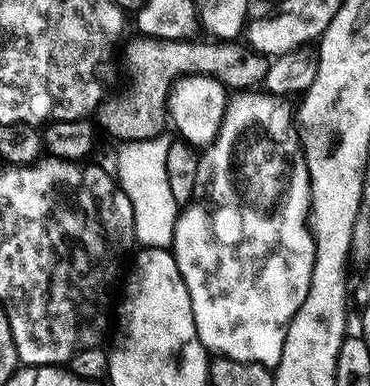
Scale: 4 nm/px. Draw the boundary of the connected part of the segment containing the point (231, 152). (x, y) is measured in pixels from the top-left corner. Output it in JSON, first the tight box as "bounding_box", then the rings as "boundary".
{"bounding_box":[171,90,316,370],"boundary":[[[244,90],[239,94],[233,95],[228,101],[228,109],[224,115],[222,126],[216,135],[216,141],[209,145],[203,151],[200,157],[200,169],[197,174],[197,185],[194,186],[192,200],[183,207],[180,217],[176,220],[176,229],[174,230],[174,238],[172,239],[171,253],[178,262],[178,270],[182,274],[182,282],[186,282],[186,290],[190,294],[190,306],[194,310],[194,326],[198,330],[198,338],[208,349],[209,353],[216,356],[228,356],[231,360],[238,362],[250,362],[251,364],[261,364],[263,368],[275,370],[278,362],[282,358],[282,342],[286,342],[286,330],[288,323],[294,318],[294,314],[298,314],[298,306],[302,306],[302,302],[306,302],[306,290],[310,290],[310,274],[314,274],[314,254],[316,253],[316,243],[312,236],[242,236],[242,220],[240,220],[240,212],[238,212],[238,204],[234,202],[234,198],[238,198],[238,188],[232,188],[230,176],[228,174],[236,174],[238,176],[238,166],[228,168],[228,158],[240,158],[246,156],[246,170],[262,170],[262,168],[276,168],[276,164],[266,164],[268,156],[268,142],[266,142],[266,132],[270,134],[270,138],[274,140],[288,140],[288,134],[296,134],[296,126],[294,123],[294,112],[290,107],[289,101],[284,98],[275,96],[267,96],[263,93],[258,94],[256,90]]]}

